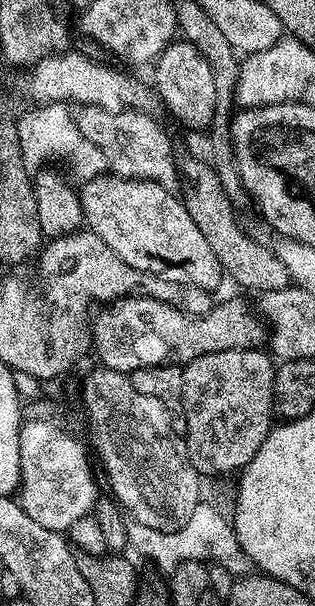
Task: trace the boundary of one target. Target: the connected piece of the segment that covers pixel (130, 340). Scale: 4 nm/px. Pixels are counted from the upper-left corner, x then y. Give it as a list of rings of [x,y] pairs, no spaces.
[[[125,297],[108,303],[95,316],[95,325],[89,331],[89,340],[93,345],[94,355],[104,368],[112,368],[118,372],[130,373],[145,366],[161,366],[162,364],[178,364],[180,366],[193,362],[193,358],[201,358],[205,354],[213,354],[221,350],[241,350],[242,348],[258,349],[265,340],[265,326],[251,308],[243,300],[227,300],[224,304],[216,303],[204,316],[188,316],[172,304],[161,302],[157,298]]]

